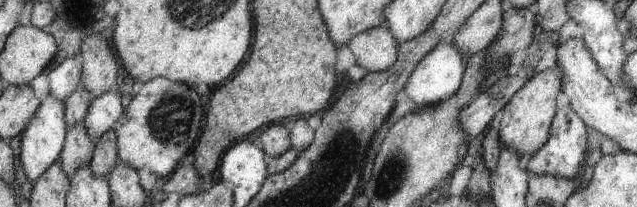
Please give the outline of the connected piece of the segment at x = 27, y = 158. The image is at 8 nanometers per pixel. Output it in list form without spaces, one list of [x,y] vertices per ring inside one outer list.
[[[50,94],[42,104],[42,108],[34,114],[33,120],[26,126],[21,138],[21,153],[19,162],[27,174],[27,178],[33,184],[43,173],[59,160],[62,150],[66,144],[66,134],[69,132],[65,119],[65,104],[59,99],[53,98]]]

